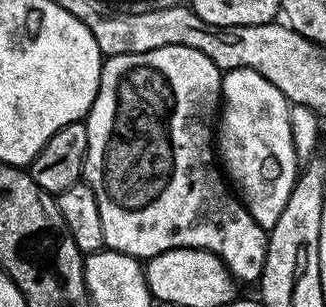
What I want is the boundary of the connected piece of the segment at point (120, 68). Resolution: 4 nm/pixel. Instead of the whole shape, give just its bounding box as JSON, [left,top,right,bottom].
[84,45,268,285]

